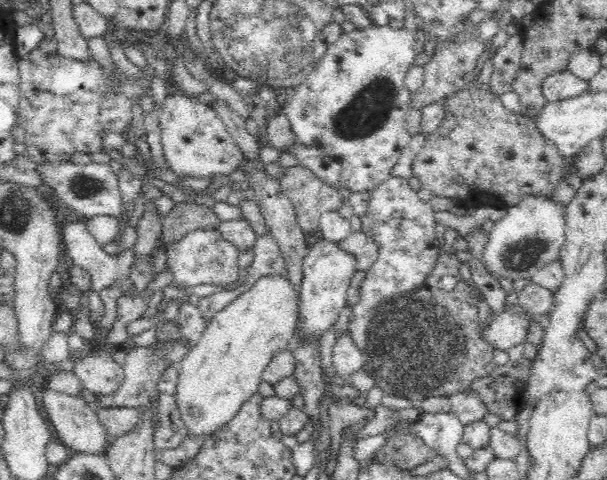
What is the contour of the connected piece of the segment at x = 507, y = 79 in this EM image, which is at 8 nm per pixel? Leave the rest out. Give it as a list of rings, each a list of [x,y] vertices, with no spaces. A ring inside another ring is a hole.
[[[516,34],[494,53],[494,58],[491,59],[494,69],[489,85],[496,94],[502,95],[506,91],[513,90],[514,81],[520,72],[522,50],[521,36]]]

